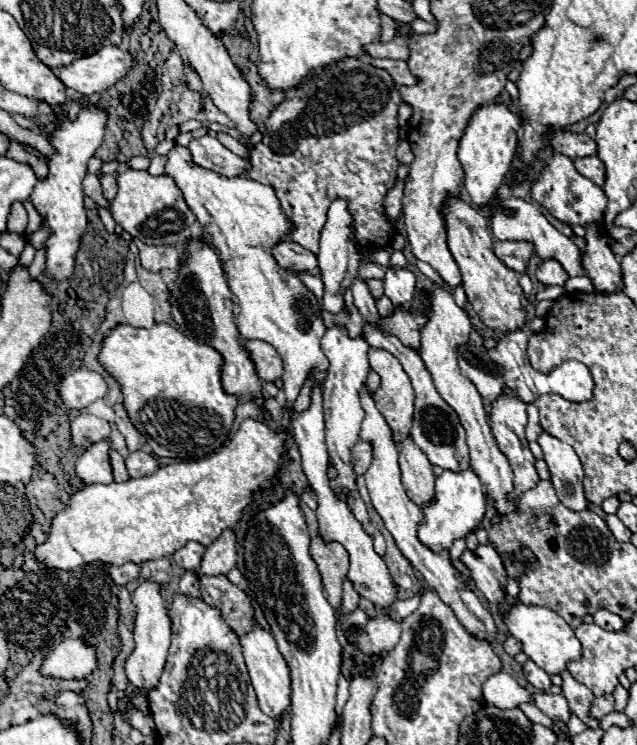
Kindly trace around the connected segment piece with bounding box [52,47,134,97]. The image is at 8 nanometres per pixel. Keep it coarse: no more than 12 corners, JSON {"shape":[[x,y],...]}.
{"shape":[[104,47],[56,67],[68,89],[92,97],[126,75],[126,49]]}

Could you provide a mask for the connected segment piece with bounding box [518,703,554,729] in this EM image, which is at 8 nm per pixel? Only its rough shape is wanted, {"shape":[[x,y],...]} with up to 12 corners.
{"shape":[[522,703],[518,709],[534,723],[552,727],[552,721],[532,703]]}

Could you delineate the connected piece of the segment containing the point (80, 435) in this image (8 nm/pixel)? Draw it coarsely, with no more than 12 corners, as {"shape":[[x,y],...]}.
{"shape":[[90,413],[70,425],[72,445],[88,449],[110,435],[110,425]]}

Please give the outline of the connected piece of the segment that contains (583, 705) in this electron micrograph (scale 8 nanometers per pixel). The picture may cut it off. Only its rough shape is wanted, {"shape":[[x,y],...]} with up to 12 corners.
{"shape":[[560,673],[560,689],[572,709],[588,727],[598,727],[588,717],[594,699],[586,685],[570,675]]}

